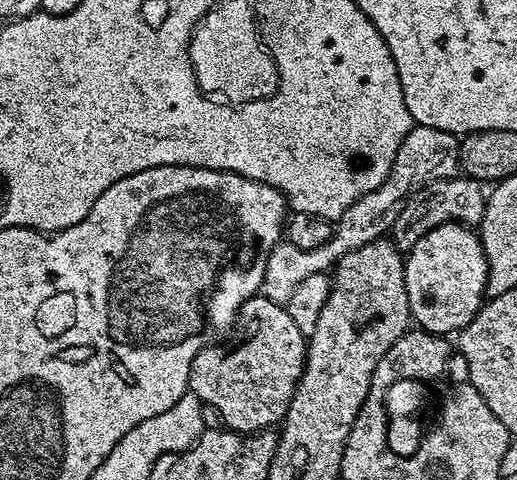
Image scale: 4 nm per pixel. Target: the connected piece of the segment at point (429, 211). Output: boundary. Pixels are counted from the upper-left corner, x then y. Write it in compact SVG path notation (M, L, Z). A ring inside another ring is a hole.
M460 174L453 176L451 180L433 180L415 193L414 200L417 200L417 204L409 212L408 209L400 211L398 218L392 223L390 239L399 252L406 254L414 246L414 242L422 238L422 234L443 224L451 222L478 226L484 217L485 199L485 189L478 180L465 178Z

